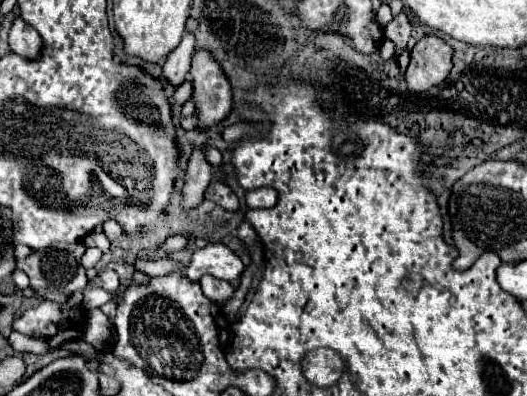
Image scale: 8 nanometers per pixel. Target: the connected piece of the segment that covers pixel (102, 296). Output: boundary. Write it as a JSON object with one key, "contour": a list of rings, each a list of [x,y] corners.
{"contour":[[[95,287],[85,291],[82,307],[84,309],[96,309],[96,307],[102,307],[104,303],[108,303],[110,299],[112,299],[112,293]]]}

